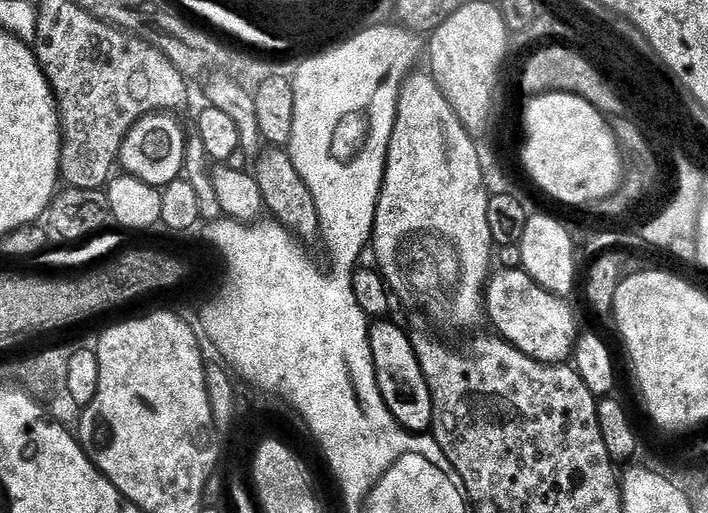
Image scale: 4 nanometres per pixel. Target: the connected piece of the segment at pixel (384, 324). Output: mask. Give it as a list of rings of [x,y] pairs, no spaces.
[[[388,318],[377,319],[368,329],[370,350],[376,367],[376,381],[392,417],[406,431],[424,434],[433,427],[434,401],[432,390],[428,387],[422,366],[416,357],[412,336],[409,333],[404,333],[398,325],[391,324],[390,321],[391,319]]]

